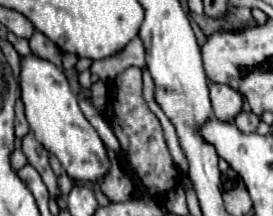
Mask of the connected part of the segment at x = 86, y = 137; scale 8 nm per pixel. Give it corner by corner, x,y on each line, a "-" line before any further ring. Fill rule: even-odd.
34,54
22,56
20,58
20,98
24,102
26,120
36,140
60,160
66,174
72,180
84,180
84,182
102,180
102,176
108,170
106,148
100,136
96,134
96,130
80,112
78,100
72,94
64,72
56,68
52,62
38,58

